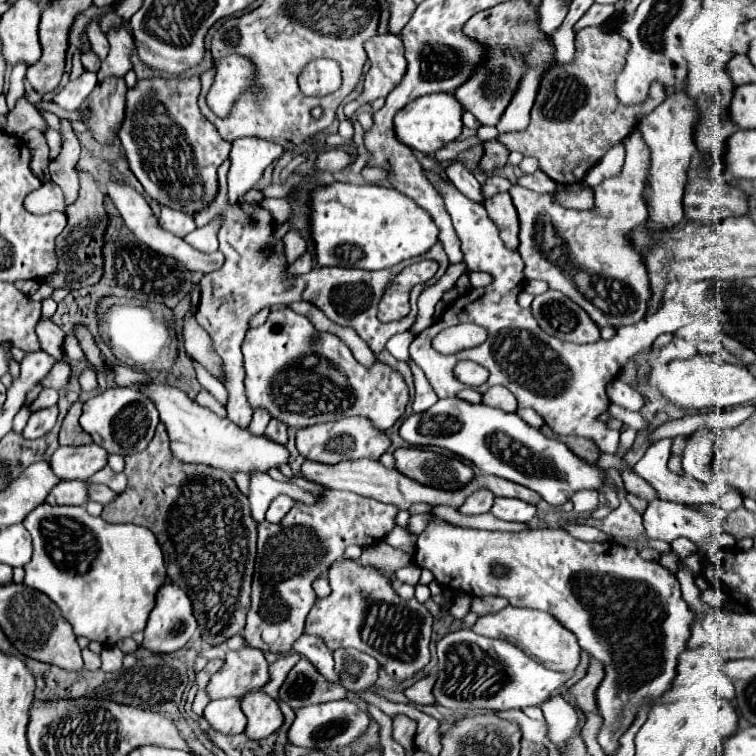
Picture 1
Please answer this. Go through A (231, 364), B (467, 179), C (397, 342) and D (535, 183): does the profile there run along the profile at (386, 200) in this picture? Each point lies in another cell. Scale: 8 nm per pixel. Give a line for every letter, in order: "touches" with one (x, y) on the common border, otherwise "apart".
A: touches (342, 267)
B: apart
C: apart
D: apart

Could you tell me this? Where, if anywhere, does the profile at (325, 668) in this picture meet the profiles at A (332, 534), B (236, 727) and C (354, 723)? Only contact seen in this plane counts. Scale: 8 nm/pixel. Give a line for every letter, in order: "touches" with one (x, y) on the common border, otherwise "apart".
A: touches (295, 641)
B: apart
C: apart

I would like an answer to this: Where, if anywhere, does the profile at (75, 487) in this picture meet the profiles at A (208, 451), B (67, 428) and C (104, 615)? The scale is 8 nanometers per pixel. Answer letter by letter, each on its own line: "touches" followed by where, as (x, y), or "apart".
A: apart
B: apart
C: touches (63, 505)

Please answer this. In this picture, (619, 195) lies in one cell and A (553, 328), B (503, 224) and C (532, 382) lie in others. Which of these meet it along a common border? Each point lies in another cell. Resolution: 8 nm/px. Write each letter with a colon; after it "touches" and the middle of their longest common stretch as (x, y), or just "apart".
A: touches (577, 305)
B: touches (517, 219)
C: touches (523, 264)

